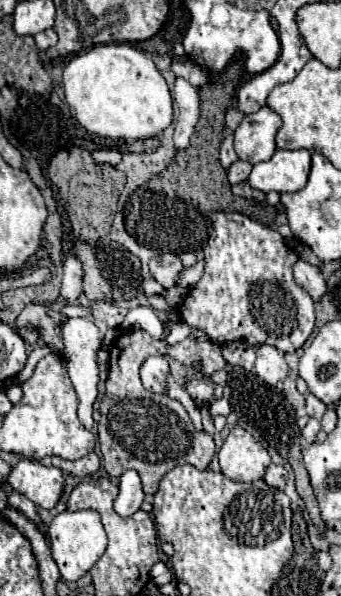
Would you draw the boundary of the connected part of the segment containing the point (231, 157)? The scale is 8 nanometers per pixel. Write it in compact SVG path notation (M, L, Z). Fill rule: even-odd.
M228 134L220 146L220 164L228 170L234 162L238 160L236 152L234 152L234 146L232 146L232 134Z

